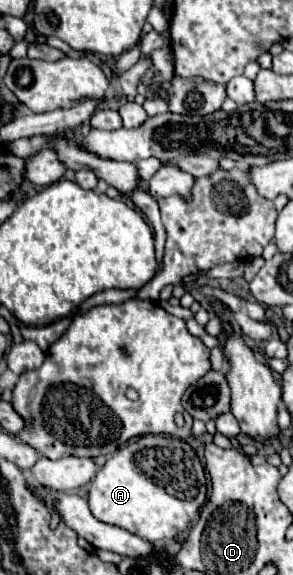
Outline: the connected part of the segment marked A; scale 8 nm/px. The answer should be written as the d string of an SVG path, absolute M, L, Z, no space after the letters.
M145 435L125 443L95 475L89 487L91 513L149 543L183 533L207 501L205 471L193 447L169 435Z

